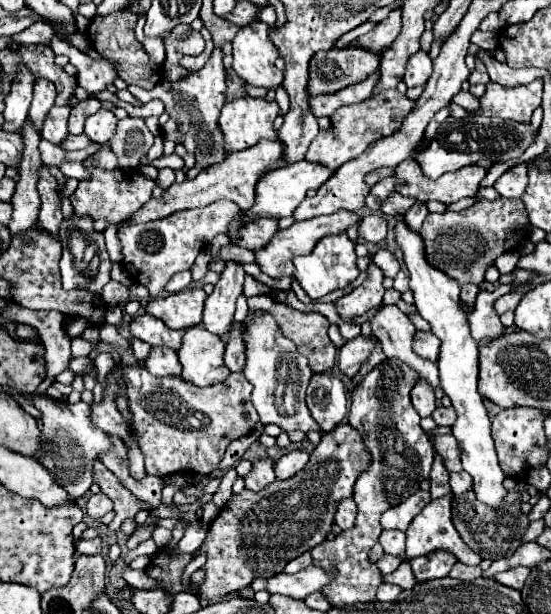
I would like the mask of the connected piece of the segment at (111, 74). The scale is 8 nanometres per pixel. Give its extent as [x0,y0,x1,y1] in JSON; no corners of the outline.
[51,35,119,93]

